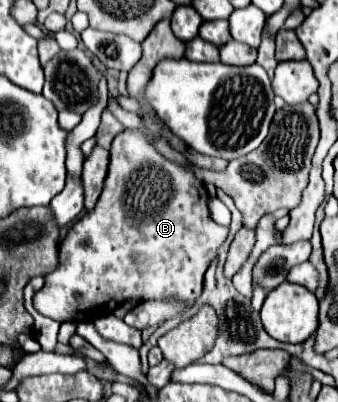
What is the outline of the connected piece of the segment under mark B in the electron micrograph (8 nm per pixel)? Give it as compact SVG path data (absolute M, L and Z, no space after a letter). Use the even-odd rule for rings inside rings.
M163 19L157 23L157 27L149 33L149 37L143 41L143 57L139 63L129 71L127 77L127 91L133 99L137 99L143 107L143 127L131 131L121 131L111 145L111 159L109 159L109 171L105 179L103 193L95 205L95 209L87 215L83 215L67 233L59 247L59 265L53 273L45 277L45 285L41 291L35 293L33 305L35 309L51 317L59 323L65 321L83 321L83 319L95 319L97 315L113 311L119 303L129 299L167 299L167 297L179 297L187 303L195 303L197 297L203 291L203 275L209 267L209 263L217 257L217 249L227 239L229 229L217 225L207 209L209 193L205 185L195 177L195 173L179 165L175 161L169 161L165 155L159 153L159 149L149 141L149 135L155 135L163 139L163 131L159 131L159 117L151 111L151 105L147 103L143 91L147 89L147 83L151 81L153 69L161 59L167 57L183 57L185 43L179 41L169 25L169 19Z

